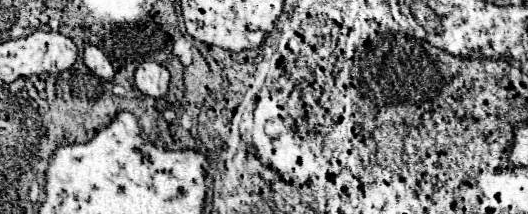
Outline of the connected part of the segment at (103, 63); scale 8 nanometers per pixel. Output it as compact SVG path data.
M86 46L84 50L84 64L88 66L88 70L92 74L96 74L98 78L106 80L106 82L112 82L114 78L114 68L110 64L110 60L96 48L96 46Z

